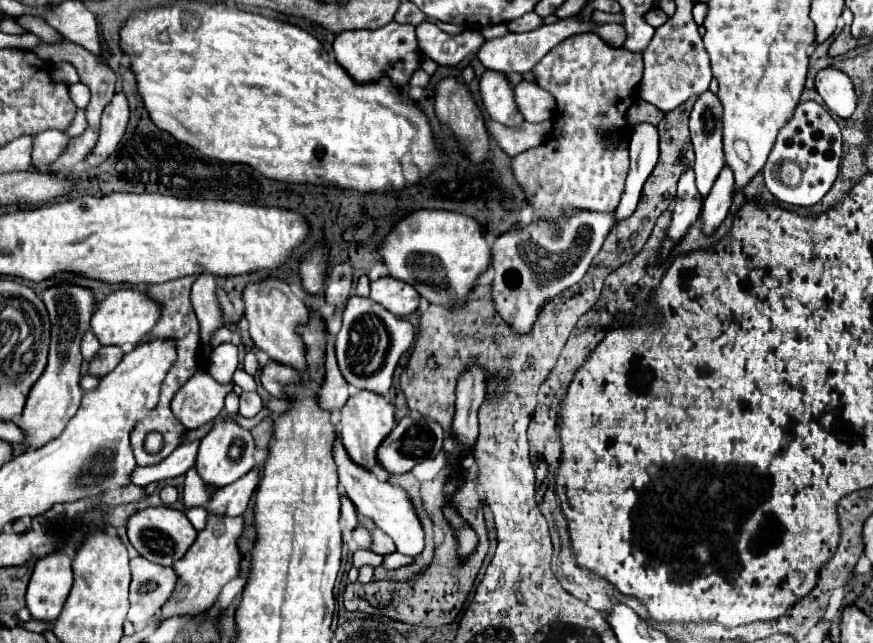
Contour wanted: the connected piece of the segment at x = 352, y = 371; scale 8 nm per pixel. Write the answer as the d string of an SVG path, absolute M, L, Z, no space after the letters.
M351 296L343 310L343 326L337 334L335 354L339 368L351 386L385 396L391 388L393 370L403 352L413 344L413 340L415 332L407 320L393 316L371 298Z

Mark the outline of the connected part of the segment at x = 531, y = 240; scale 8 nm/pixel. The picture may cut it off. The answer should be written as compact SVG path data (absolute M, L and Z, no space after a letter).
M583 210L559 224L537 220L527 228L513 228L499 236L491 252L491 266L495 268L491 298L503 322L507 322L515 334L527 336L545 304L553 302L557 294L585 276L611 228L613 214L585 214Z

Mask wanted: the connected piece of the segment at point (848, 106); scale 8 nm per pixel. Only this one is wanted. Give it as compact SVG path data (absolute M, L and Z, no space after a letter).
M825 68L815 78L815 88L825 100L827 108L839 118L849 118L855 112L855 90L851 78L835 68Z

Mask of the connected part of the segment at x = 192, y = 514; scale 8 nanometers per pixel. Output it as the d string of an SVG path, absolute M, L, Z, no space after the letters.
M191 508L185 514L187 514L187 518L191 520L191 524L193 524L193 528L197 532L205 530L205 526L207 526L207 512L205 512L205 508Z

